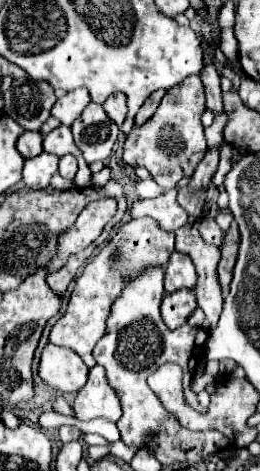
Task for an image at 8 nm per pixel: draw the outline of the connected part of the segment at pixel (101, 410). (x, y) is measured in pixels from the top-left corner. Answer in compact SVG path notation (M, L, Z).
M95 365L89 369L87 385L77 393L75 399L75 417L89 421L95 417L105 417L109 421L117 421L121 417L121 403L117 393L109 387L103 367Z

